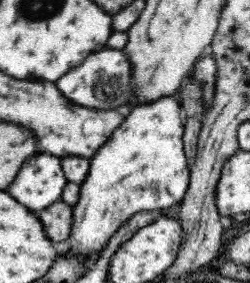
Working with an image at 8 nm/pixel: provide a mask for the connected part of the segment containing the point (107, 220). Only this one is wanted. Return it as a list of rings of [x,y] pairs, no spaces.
[[[171,95],[165,98],[160,98],[158,101],[136,106],[126,112],[126,117],[122,121],[122,126],[118,126],[118,128],[110,135],[110,138],[108,138],[105,144],[93,154],[91,159],[89,159],[89,171],[80,185],[80,198],[78,200],[78,204],[73,207],[71,229],[69,232],[69,237],[67,238],[68,242],[70,242],[69,252],[71,252],[73,256],[83,258],[85,262],[90,262],[90,260],[92,260],[92,262],[90,262],[91,266],[94,261],[98,260],[98,258],[102,256],[102,250],[108,246],[108,242],[110,242],[110,238],[114,236],[114,232],[118,232],[118,230],[120,230],[120,228],[126,224],[126,221],[130,220],[130,218],[132,218],[132,216],[134,216],[137,212],[156,212],[157,210],[170,208],[171,206],[182,202],[184,196],[186,195],[190,174],[188,164],[186,162],[185,147],[183,142],[184,132],[185,121],[182,104],[180,103],[179,98],[176,98],[175,96]]]

